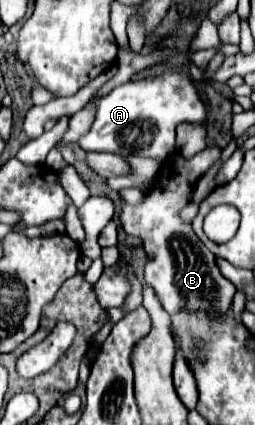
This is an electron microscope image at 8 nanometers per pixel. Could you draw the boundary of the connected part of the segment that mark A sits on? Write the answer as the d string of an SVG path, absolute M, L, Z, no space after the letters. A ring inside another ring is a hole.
M163 73L159 77L127 81L105 97L95 99L95 119L77 145L83 151L109 151L139 157L153 157L163 163L175 151L175 127L179 123L205 123L205 105L187 75Z

